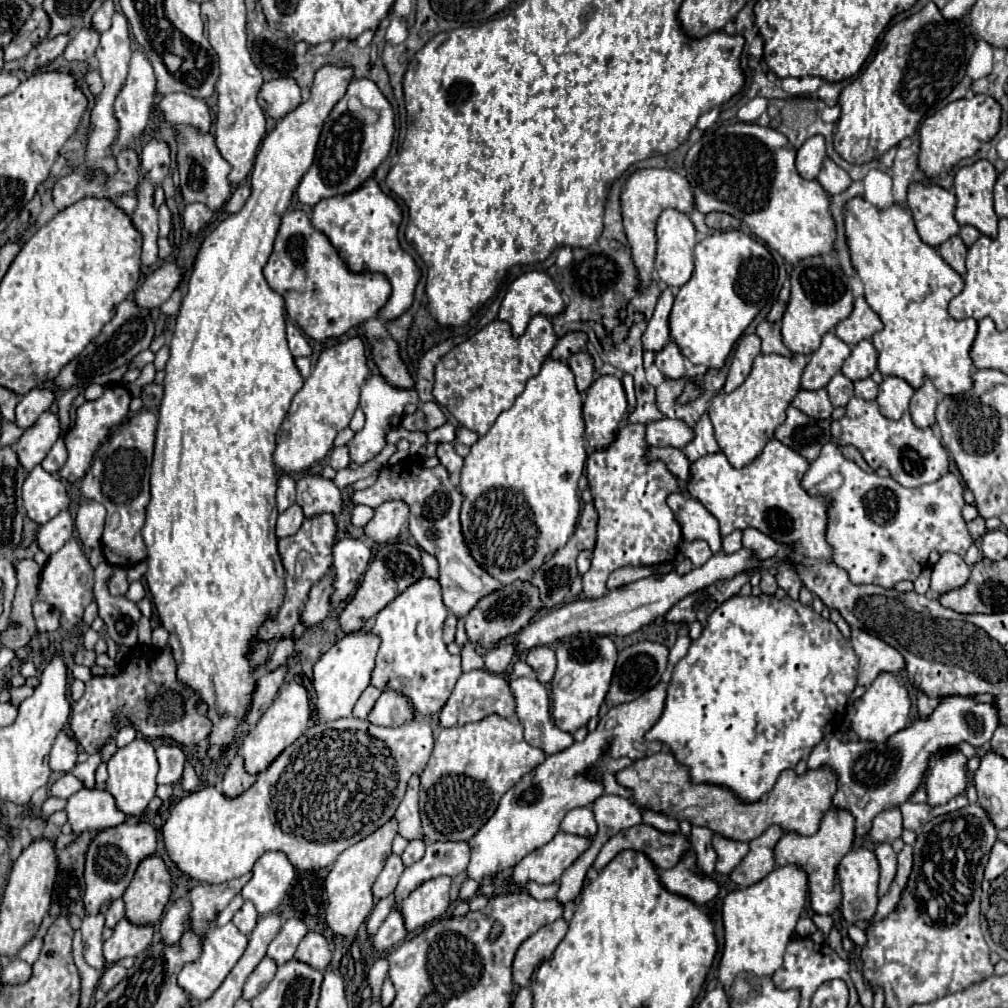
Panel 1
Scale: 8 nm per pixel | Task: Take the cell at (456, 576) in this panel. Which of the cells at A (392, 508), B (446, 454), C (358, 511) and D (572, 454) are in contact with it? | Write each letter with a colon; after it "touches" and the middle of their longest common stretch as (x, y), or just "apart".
A: touches (397, 500)
B: touches (444, 467)
C: touches (365, 505)
D: touches (466, 543)

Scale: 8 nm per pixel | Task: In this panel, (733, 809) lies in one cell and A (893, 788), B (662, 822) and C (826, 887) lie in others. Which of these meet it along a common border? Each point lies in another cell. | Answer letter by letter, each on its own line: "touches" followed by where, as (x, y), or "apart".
A: touches (834, 772)
B: touches (660, 812)
C: touches (812, 833)

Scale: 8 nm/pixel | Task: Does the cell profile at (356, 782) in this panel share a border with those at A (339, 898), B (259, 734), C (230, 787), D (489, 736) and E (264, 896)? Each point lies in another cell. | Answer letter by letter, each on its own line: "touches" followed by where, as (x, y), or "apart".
A: touches (361, 840)
B: touches (283, 750)
C: touches (240, 793)
D: touches (430, 753)
E: touches (275, 850)

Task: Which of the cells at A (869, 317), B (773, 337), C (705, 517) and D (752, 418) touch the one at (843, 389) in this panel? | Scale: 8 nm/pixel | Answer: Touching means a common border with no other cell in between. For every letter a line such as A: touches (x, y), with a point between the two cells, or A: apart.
A: apart
B: apart
C: apart
D: apart

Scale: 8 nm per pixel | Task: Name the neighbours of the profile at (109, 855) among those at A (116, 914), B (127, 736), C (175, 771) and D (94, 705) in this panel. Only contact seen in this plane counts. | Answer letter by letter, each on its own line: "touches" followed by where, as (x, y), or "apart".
A: touches (111, 902)
B: apart
C: apart
D: apart

